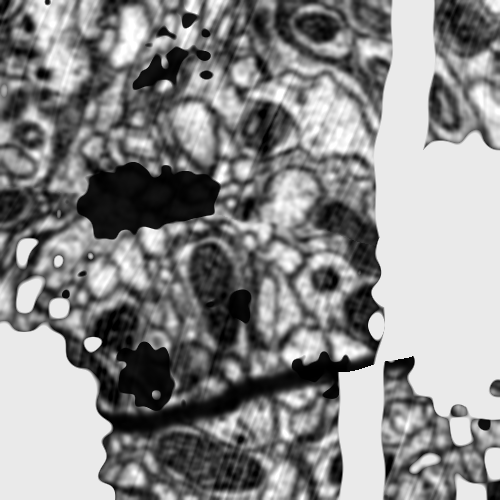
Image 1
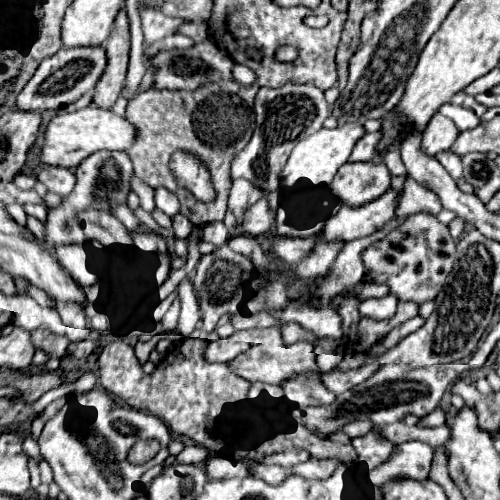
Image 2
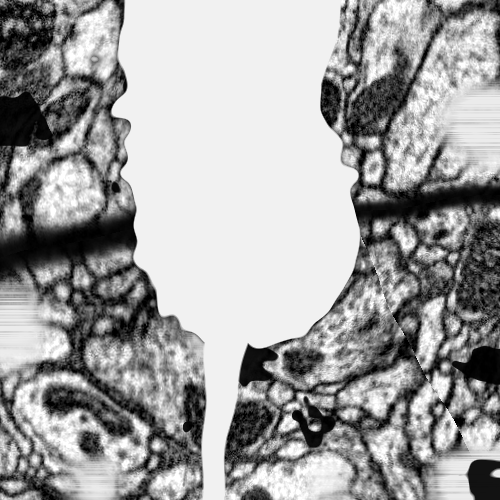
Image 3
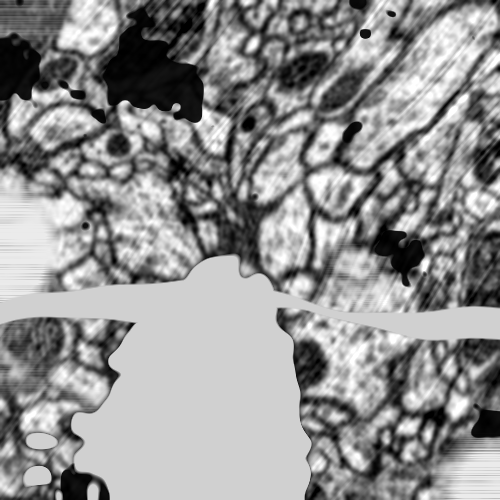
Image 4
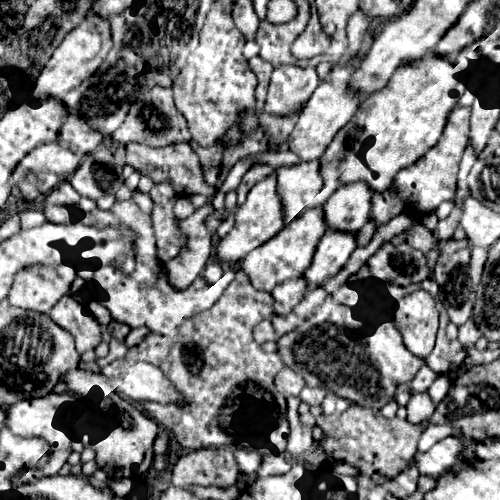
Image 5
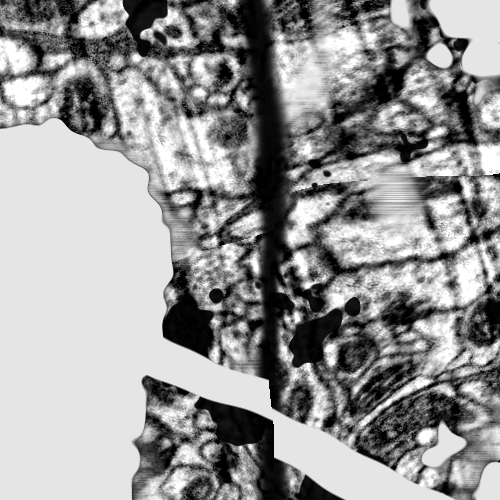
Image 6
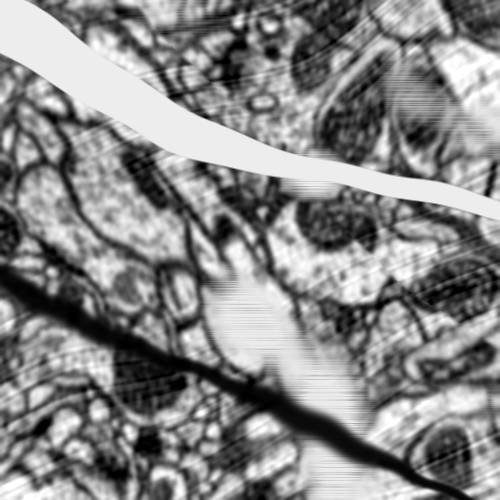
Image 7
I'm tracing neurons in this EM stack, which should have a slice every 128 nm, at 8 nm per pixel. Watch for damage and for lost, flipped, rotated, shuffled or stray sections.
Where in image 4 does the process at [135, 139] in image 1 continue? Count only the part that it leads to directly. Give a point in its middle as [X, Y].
[155, 230]

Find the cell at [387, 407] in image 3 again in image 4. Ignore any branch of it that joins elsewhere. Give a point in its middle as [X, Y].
[336, 414]

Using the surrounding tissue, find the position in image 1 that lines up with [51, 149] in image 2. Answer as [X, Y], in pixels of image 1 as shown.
[291, 70]

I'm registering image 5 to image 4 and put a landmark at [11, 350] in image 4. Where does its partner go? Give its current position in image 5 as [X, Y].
[0, 354]

